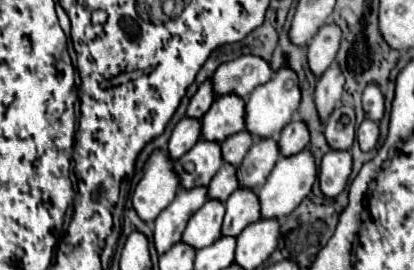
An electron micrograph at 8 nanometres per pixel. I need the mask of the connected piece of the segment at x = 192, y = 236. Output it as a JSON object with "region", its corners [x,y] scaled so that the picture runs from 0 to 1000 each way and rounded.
{"region":[[[500,741],[452,822],[442,896],[466,919],[495,919],[534,874],[543,756],[534,741]]]}

